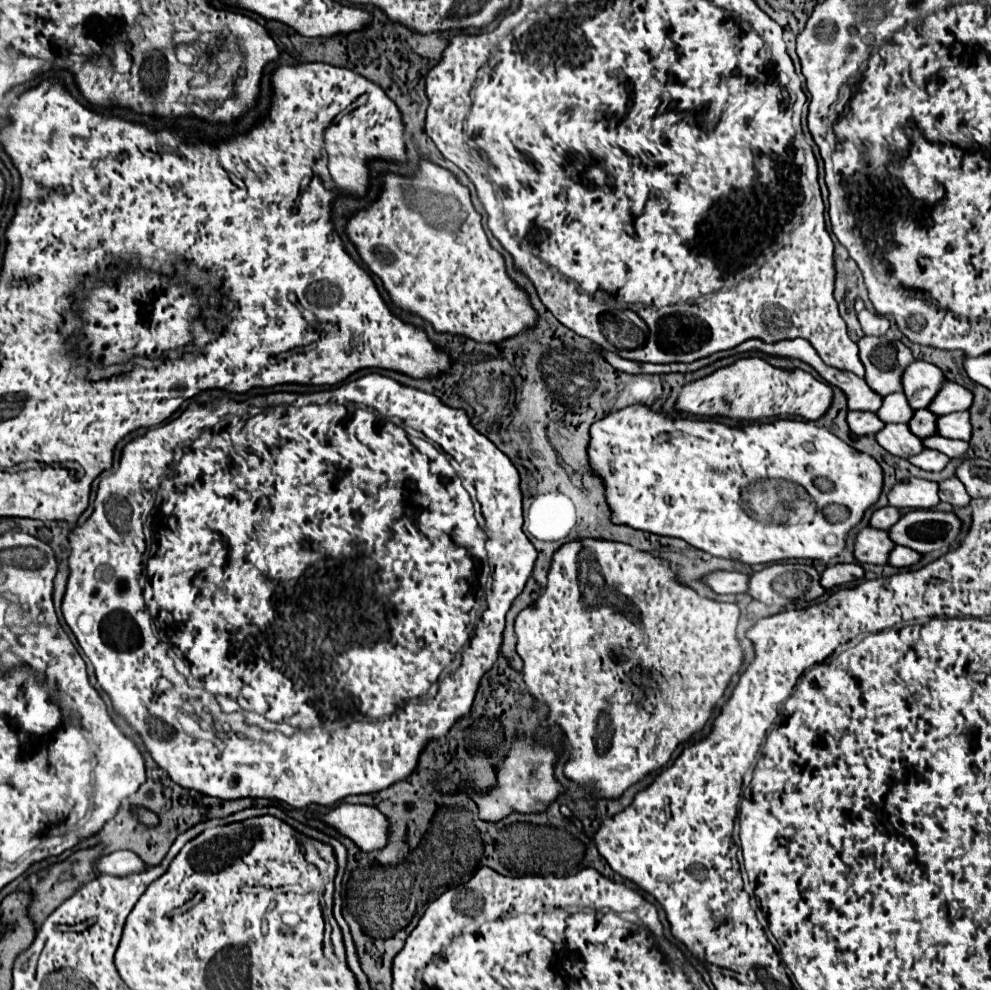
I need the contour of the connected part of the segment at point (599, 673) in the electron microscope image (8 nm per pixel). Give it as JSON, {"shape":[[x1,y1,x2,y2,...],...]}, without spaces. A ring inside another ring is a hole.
{"shape":[[576,540,576,542,570,542,570,544,564,544,556,554,554,554,554,560,552,562,570,562,566,564,564,568,560,570,550,570,548,574,548,584,546,588,542,590,538,602,534,608,528,608,528,610,522,610,516,618,516,636,518,636,518,652,524,660,524,670,522,670,522,676,524,676,524,682,528,686,528,692,538,700,538,702,544,702,548,708,550,708,550,722,558,724,566,736,566,744,570,744,572,748,572,760,566,762,566,768,564,768,564,774,574,780,576,784,580,786,586,786,586,788,592,788,596,792,596,796,602,796,602,798,618,798,630,784,642,780,650,770,654,768,662,768,672,752,676,750,676,746,684,740,688,740,694,732,698,732,710,718,710,712,714,708,714,704,722,698,732,674,738,672,740,668,740,662,742,662,742,650,740,650,740,644,736,640,736,626,738,626,738,610,734,608,736,604,722,604,722,602,714,602,714,600,708,600,708,598,700,598,694,590,686,588,686,586,680,586,678,582,674,582,674,572,672,568,660,560,660,558,652,558,652,554,648,552,636,552,632,546,626,546,626,544,620,544,620,542,608,542,608,540],[632,608,634,608,634,616,636,614,644,614,646,620,644,622,634,621,632,617],[635,627,636,631,633,631,630,639,627,638,627,628],[612,652,620,652,626,660,612,666,608,660,610,660,610,654],[632,680,636,682,642,682,642,688,640,688,640,694,646,694,646,702,638,702,638,694,632,694]]}

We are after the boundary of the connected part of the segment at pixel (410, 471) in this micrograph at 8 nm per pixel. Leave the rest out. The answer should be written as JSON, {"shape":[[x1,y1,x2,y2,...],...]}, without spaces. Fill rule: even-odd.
{"shape":[[366,374,366,376,362,376,362,378,358,378,358,380,354,380,354,382,348,382,348,384,344,384,344,386,340,386,340,388,346,388,346,406,340,406,340,404,328,404,328,400,332,400,332,396,336,396,336,392,328,392,328,390,322,390,322,392,312,392,312,394,282,394,282,396,278,396,278,394,266,394,266,396,260,396,260,395,259,395,259,396,254,396,254,398,250,398,250,400,246,400,246,401,244,401,244,402,236,402,236,401,233,401,233,400,231,400,231,399,227,399,227,398,221,398,221,399,217,399,217,400,215,400,215,401,214,401,214,402,212,402,212,404,204,404,204,406,200,406,200,408,198,408,198,404,192,404,192,406,190,406,190,408,188,408,188,410,184,410,184,412,182,412,182,416,180,416,180,418,176,418,176,420,172,420,172,422,168,422,168,424,164,424,164,426,160,426,160,428,154,428,154,430,148,430,148,432,146,432,146,434,144,434,144,436,142,436,142,438,136,438,136,440,132,440,132,442,130,442,130,444,128,444,128,446,124,446,124,452,122,452,122,458,120,458,120,466,118,466,118,470,116,470,116,472,112,472,112,474,104,474,104,476,102,476,102,482,100,482,100,490,98,490,98,496,96,496,96,510,94,510,94,514,92,514,92,516,90,516,90,520,88,520,88,522,86,522,86,524,82,524,82,526,76,526,76,528,74,528,74,530,72,530,72,532,70,532,70,578,68,578,68,588,66,588,66,596,64,596,64,602,62,602,62,612,64,612,64,618,66,618,66,622,68,622,68,626,70,626,70,630,72,630,72,632,74,632,74,636,76,636,76,640,78,640,78,644,80,644,80,648,82,648,82,650,84,650,84,654,86,654,86,656,88,656,88,660,90,660,90,662,92,662,92,666,94,666,94,672,96,672,96,678,98,678,98,682,100,682,100,686,102,686,102,690,104,690,104,692,106,692,106,694,108,694,108,696,110,696,110,700,112,700,112,704,114,704,114,710,118,710,118,712,120,712,120,716,122,716,122,718,124,718,124,720,128,720,128,724,130,724,130,726,134,726,134,728,136,728,136,730,138,730,138,732,140,732,140,736,142,736,142,740,144,740,144,744,146,744,146,748,148,748,148,750,150,750,150,754,152,754,152,758,154,758,154,760,156,760,156,764,158,764,158,766,160,766,160,768,162,768,162,770,166,770,166,772,168,772,168,776,170,776,170,778,172,778,172,780,174,780,174,782,176,782,176,784,180,784,180,786,184,786,184,788,192,788,192,790,198,790,198,792,202,792,202,794,208,794,208,796,214,796,214,798,220,798,220,800,236,800,236,798,274,798,274,800,282,800,282,802,286,802,286,804,290,804,290,806,292,806,292,808,306,808,306,806,310,806,310,804,320,804,320,806,330,806,330,804,334,804,334,802,338,802,338,800,342,800,342,798,344,798,344,796,350,796,350,794,370,794,370,792,378,792,378,790,380,790,380,788,388,788,388,786,392,786,392,784,394,784,394,782,396,782,396,780,404,780,404,776,408,776,408,772,412,772,412,768,416,768,416,760,418,760,418,756,420,756,420,750,422,750,422,748,424,748,424,746,426,746,426,742,430,742,430,740,434,740,434,738,438,738,438,736,444,736,444,734,446,734,446,732,448,732,448,728,450,728,450,726,452,726,452,724,454,724,454,722,456,722,456,720,458,720,458,718,460,718,460,716,464,716,464,714,468,714,468,712,470,712,470,708,472,708,472,700,474,700,474,694,476,694,476,688,478,688,478,684,480,684,480,676,484,676,484,672,486,672,486,670,488,670,488,668,492,668,492,664,494,664,494,662,496,662,496,656,498,656,498,650,500,650,500,644,502,644,502,632,504,632,504,616,506,616,506,612,508,612,508,608,510,608,510,604,512,604,512,602,514,602,514,598,516,598,516,596,518,596,518,594,520,594,520,592,522,592,522,588,524,588,524,584,526,584,526,580,528,580,528,578,530,578,530,574,532,574,532,568,534,568,534,562,536,562,536,548,534,548,534,546,532,546,532,544,530,544,530,540,528,540,528,538,526,538,526,534,524,534,524,532,522,532,522,522,524,522,524,520,522,520,522,494,520,494,520,476,518,476,518,472,516,472,516,468,514,468,514,464,512,464,512,462,510,462,510,458,508,458,508,456,506,456,506,454,502,454,502,452,500,452,500,450,498,450,498,448,496,448,496,446,494,446,494,444,492,444,492,442,490,442,490,440,488,440,488,438,486,438,486,436,482,436,482,434,478,434,478,432,476,432,476,430,474,430,474,428,472,428,472,424,468,424,468,418,466,418,466,416,464,416,464,412,462,412,462,410,456,410,456,408,450,408,450,406,446,406,446,404,442,404,442,402,440,402,440,400,438,400,438,398,436,398,436,396,434,396,434,394,428,394,428,392,422,392,422,390,412,390,412,388,408,388,408,386,402,386,402,384,398,384,398,382,396,382,396,380,392,380,392,378,386,378,386,376,380,376,380,374],[394,418,396,418,396,420,402,420,402,422,404,422,404,426,412,426,412,428,416,428,416,430,420,430,420,432,422,432,422,434,424,434,424,436,426,436,426,438,428,438,428,440,424,440,424,436,422,436,422,438,414,438,414,436,408,436,408,434,406,434,406,432,404,432,404,428,402,428,402,426,396,426,396,424,392,424,392,422,388,422,388,420,394,420],[178,448,180,448,180,450,182,450,182,456,180,456,180,460,174,460,174,452,176,452,176,450,178,450],[456,474,458,474,458,476,460,476,460,478,464,478,464,480,468,480,468,482,472,482,472,486,474,486,474,488,476,488,476,498,478,498,478,502,480,502,480,508,482,508,482,516,484,516,484,520,486,520,486,526,484,526,484,530,482,530,482,528,480,528,480,526,478,526,478,524,476,524,476,518,474,518,474,508,472,508,472,500,470,500,470,496,468,496,468,492,466,492,466,490,464,490,464,486,462,486,462,482,460,482,460,478,458,478,458,476,456,476],[161,482,162,482,162,488,160,488,160,492,158,492,158,498,156,498,156,508,154,508,154,512,152,512,152,516,150,516,150,520,148,520,148,524,152,524,152,526,146,526,146,518,144,518,144,532,148,532,148,534,146,534,146,542,144,542,144,532,142,532,142,512,144,512,144,510,145,510,145,508,148,508,148,507,153,507,153,506,154,506,154,503,155,503,155,502,154,502,154,496,156,496,156,491,157,491,157,490,158,490,158,488,159,488,159,486,160,486,160,484,161,484],[114,492,124,492,124,510,122,510,122,500,116,500,116,502,114,502],[106,508,108,508,108,510,110,510,110,508,114,508,114,514,110,514,110,518,112,518,112,520,108,520,108,548,104,548,104,560,92,560,92,558,94,558,94,556,92,556,92,548,94,548,94,550,96,550,96,548,98,548,98,546,104,546,104,544,106,544,106,536,102,536,102,532,100,532,100,534,98,534,98,532,96,532,96,534,94,534,94,532,92,532,92,530,104,530,104,526,106,526,106,518,96,518,96,514,100,514,100,516,106,516],[484,532,486,532,486,536,488,536,488,538,486,538,486,552,488,552,488,566,490,566,490,568,492,568,492,588,490,588,490,598,486,598,486,610,484,610,484,612,482,612,482,618,480,618,480,620,478,620,478,612,480,612,480,606,482,606,482,596,480,596,480,580,478,580,478,578,480,578,480,574,482,574,482,570,484,570,484,566,486,566,486,552,484,552],[148,610,150,610,150,614,156,614,156,626,158,626,158,630,160,630,160,636,168,636,168,642,170,642,170,646,174,646,174,648,178,648,178,650,180,650,180,654,182,654,182,656,184,656,184,660,186,660,186,662,188,662,188,666,190,666,190,668,192,668,192,674,196,674,196,676,198,676,198,678,200,678,200,680,202,680,202,684,204,684,204,686,206,686,206,690,210,690,210,692,212,692,212,694,210,694,210,692,206,692,206,690,196,690,196,688,190,688,190,686,188,686,188,684,186,684,186,678,184,678,184,676,182,676,182,674,178,674,178,672,176,672,176,668,174,668,174,660,172,660,172,658,170,658,170,656,168,656,168,652,166,652,166,646,162,646,162,644,160,644,160,638,158,638,158,632,156,632,156,626,154,626,154,624,152,624,152,616,148,616],[466,642,470,642,470,654,460,654,460,658,458,658,458,652,460,652,460,648,462,648,462,646,464,646,464,644,466,644],[160,680,166,680,166,682,168,682,168,688,160,688],[214,694,222,694,222,696,228,696,228,698,234,698,234,700,236,700,236,702,237,702,237,703,238,703,238,704,240,704,240,706,242,706,242,708,244,708,244,712,245,712,245,720,246,720,246,722,247,722,247,723,248,723,248,724,250,724,250,725,254,725,254,726,257,726,257,727,260,727,260,728,261,728,261,729,263,729,263,730,260,730,260,728,254,728,254,726,250,726,250,728,244,728,244,726,242,726,242,728,240,728,240,726,234,726,234,722,232,722,232,718,230,718,230,716,226,716,226,714,222,714,222,710,220,710,220,706,218,706,218,704,216,704,216,698,214,698]]}

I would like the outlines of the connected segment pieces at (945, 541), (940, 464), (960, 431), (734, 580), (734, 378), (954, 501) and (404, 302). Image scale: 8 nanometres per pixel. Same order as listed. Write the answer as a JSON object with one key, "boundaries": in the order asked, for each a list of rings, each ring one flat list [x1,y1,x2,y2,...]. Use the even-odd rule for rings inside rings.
{"boundaries":[[[910,510,888,528,888,538,894,544,912,548,920,554,946,550,960,536,960,520,952,512]],[[924,448,920,454,908,458,910,464,914,464,914,466,918,466,922,470,928,470,928,472,940,472,940,470,944,470,944,466,948,464,948,460,950,460,948,456,944,456,944,454,936,452,936,450,928,450,928,448]],[[952,412,946,416,936,418,936,434,944,438,956,438,956,440,970,440,972,426,970,426,970,414,968,412]],[[716,570,702,578,702,582,716,594,742,594,748,590,748,576,740,572]],[[748,356,736,360,732,366,720,368,714,374,700,378,682,388,676,408,694,416,726,416,734,420,762,420,776,416,800,416,804,420,818,420,826,414,832,402,832,388,818,382,802,370,786,372,772,368,766,360]],[[948,478,948,480,942,480,938,486,940,486,938,494,940,494,942,502,948,502,956,508,964,508,970,504,970,496,968,496,968,492,964,492,964,486,960,484,960,480]],[[428,160,420,164,420,172,414,178,396,174,384,176,380,198,350,218,348,238,354,242,368,268,382,280,392,302,428,320,438,332,468,336,476,342,500,342,508,336,516,336,516,332,522,332,524,328,532,328,536,322,536,312,530,306,528,296,508,278,504,258,488,244,480,214,472,208,468,188,448,170],[396,264,408,264,408,278,404,278,404,266]]]}

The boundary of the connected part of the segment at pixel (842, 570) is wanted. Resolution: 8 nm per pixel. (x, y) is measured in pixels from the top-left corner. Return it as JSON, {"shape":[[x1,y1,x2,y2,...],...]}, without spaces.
{"shape":[[834,564,828,566,822,576,820,576,820,584,830,590,832,586,842,586,848,582,856,582,864,578,864,570,860,564]]}

